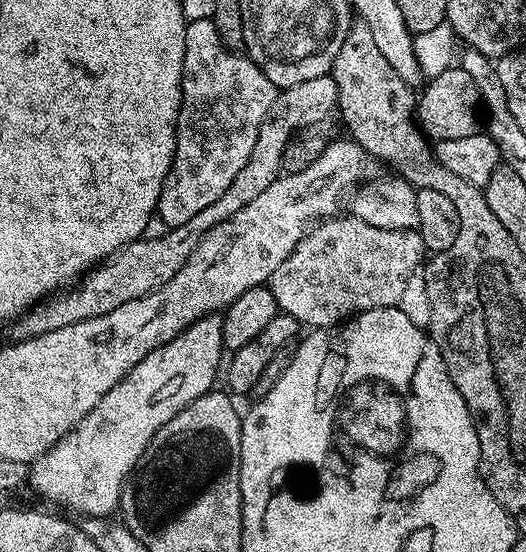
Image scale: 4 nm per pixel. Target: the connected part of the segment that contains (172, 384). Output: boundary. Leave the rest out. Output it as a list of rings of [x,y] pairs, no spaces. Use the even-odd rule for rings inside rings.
[[[210,315],[200,317],[195,323],[191,323],[175,339],[155,347],[147,359],[135,363],[131,371],[95,407],[90,413],[80,421],[76,427],[68,433],[65,438],[52,445],[49,450],[31,465],[31,485],[41,497],[46,497],[49,501],[54,501],[57,505],[70,505],[75,512],[81,513],[85,517],[104,517],[118,512],[121,504],[121,492],[125,486],[125,481],[129,478],[129,472],[139,463],[143,451],[155,439],[155,435],[183,407],[190,405],[199,395],[210,392],[214,388],[213,380],[217,377],[217,368],[222,368],[223,357],[221,353],[225,349],[223,343],[223,323],[221,317]]]

